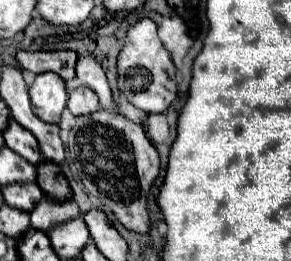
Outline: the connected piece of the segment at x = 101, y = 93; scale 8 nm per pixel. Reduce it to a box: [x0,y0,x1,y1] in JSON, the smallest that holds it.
[76,57,116,111]

